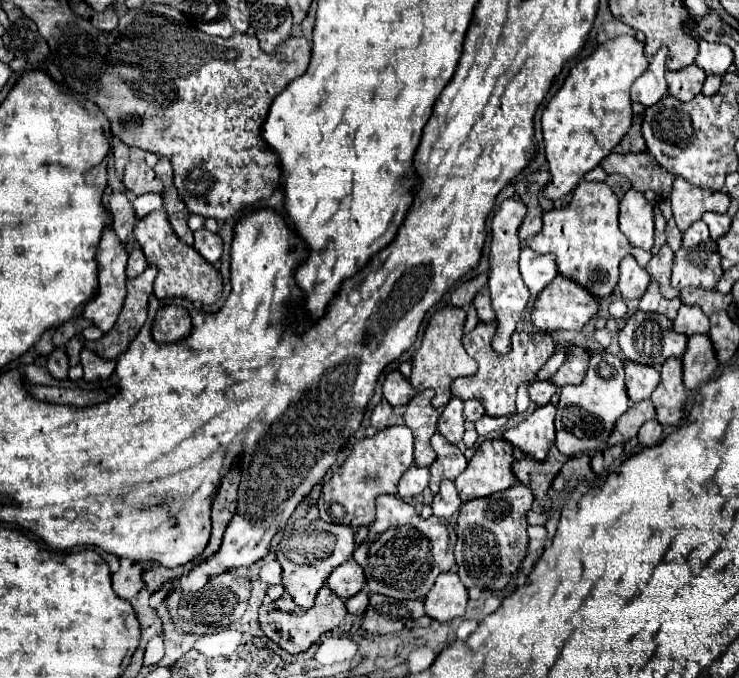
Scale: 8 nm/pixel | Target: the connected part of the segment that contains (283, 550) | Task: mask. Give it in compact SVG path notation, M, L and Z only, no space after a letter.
M321 519L317 521L307 521L305 527L301 523L295 523L295 529L283 529L279 533L279 545L277 545L277 561L283 567L283 587L285 591L293 597L293 601L303 607L311 609L317 591L323 587L327 581L329 573L345 563L355 549L355 539L353 539L353 529L335 525L335 523L325 523Z

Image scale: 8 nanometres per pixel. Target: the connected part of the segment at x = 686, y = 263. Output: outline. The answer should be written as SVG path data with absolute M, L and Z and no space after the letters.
M709 239L707 243L687 251L675 251L673 259L673 273L671 273L671 287L701 287L701 289L715 289L717 281L721 279L721 257L717 251L717 243Z

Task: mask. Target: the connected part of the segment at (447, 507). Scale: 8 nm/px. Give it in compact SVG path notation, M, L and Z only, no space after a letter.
M443 479L441 491L435 495L431 507L433 507L433 515L441 517L441 519L449 519L461 507L461 499L457 495L457 489L455 489L453 481Z

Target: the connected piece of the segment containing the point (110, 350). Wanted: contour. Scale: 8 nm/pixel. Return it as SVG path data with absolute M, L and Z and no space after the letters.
M149 265L135 279L127 279L127 297L115 327L97 341L85 341L87 349L103 359L117 359L129 347L147 319L147 299L153 293L155 275L157 267Z

